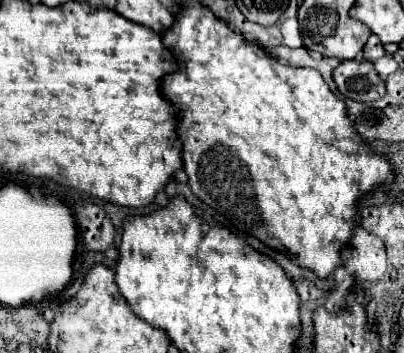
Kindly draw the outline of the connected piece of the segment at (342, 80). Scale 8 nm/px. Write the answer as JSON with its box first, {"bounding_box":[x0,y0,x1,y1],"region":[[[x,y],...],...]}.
{"bounding_box":[332,60,386,102],"region":[[[366,60],[342,62],[332,76],[344,98],[356,102],[372,102],[386,94],[384,80],[378,76],[372,62]]]}

